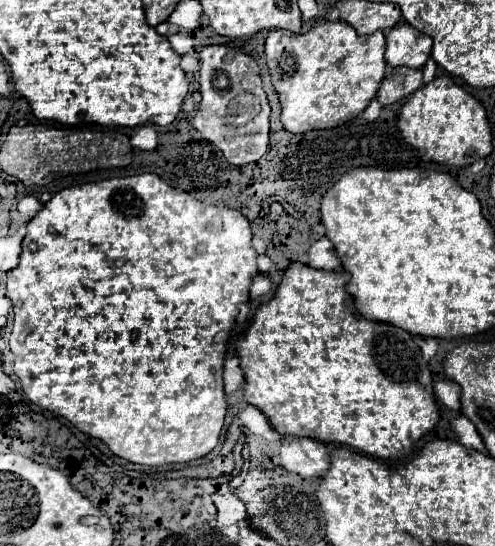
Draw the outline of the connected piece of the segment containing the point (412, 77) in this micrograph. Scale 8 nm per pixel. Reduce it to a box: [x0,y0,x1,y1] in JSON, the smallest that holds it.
[377,65,423,105]

